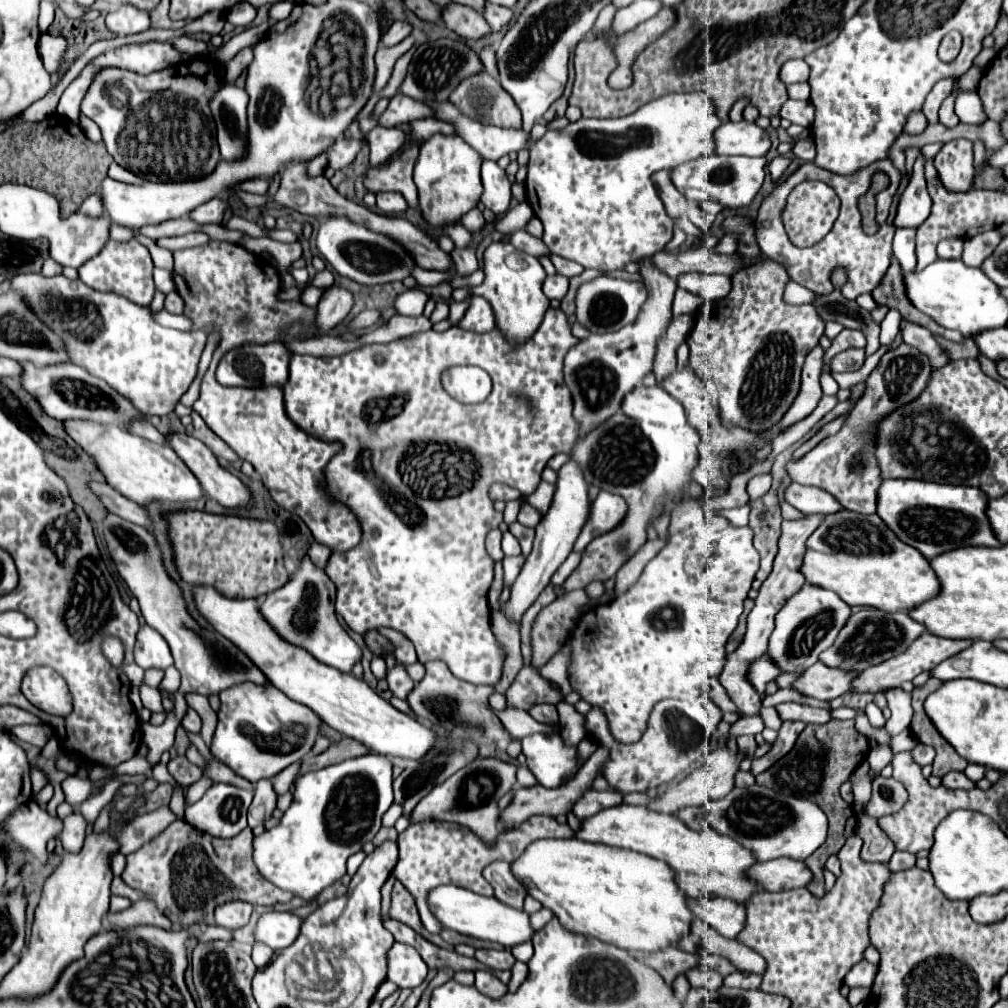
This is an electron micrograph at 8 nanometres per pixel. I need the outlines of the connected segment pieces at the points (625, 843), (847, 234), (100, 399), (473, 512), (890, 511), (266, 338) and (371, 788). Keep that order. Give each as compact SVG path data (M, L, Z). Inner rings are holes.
M619 804L615 808L601 810L599 814L589 816L581 822L575 838L633 850L667 862L675 874L677 886L691 898L721 896L743 904L745 898L759 890L759 886L745 876L745 870L755 864L755 856L743 846L739 846L739 842L711 830L707 824L704 824L701 832L695 832L673 814L661 814L649 810L647 806Z
M891 160L875 162L875 166L867 166L867 170L859 170L859 174L851 174L851 176L831 174L831 172L815 166L813 162L805 162L785 182L777 184L773 188L771 196L761 204L759 216L755 220L757 244L759 244L761 252L767 258L779 262L787 270L791 280L795 280L797 284L809 288L815 294L831 294L835 290L835 286L831 282L831 274L833 274L835 268L843 268L845 274L847 274L847 282L841 286L841 294L847 300L855 300L863 292L873 292L873 288L881 282L881 278L885 276L885 272L887 272L887 268L891 264L891 240L893 240L893 234L895 234L895 226L893 224L891 226L885 224L885 220L887 220L887 214L889 214L891 200L893 200L893 196L895 196L895 192L899 188L899 182L901 182L901 172L893 166ZM877 172L885 172L889 176L889 186L875 196L875 200L877 200L877 222L879 222L881 228L879 228L877 234L867 236L863 232L863 226L861 226L861 212L859 212L857 200L859 200L859 196L863 196L869 190L871 178ZM807 178L821 180L821 182L829 184L839 194L839 198L841 198L841 214L835 220L833 230L823 240L819 240L815 246L809 246L809 248L797 248L787 238L787 232L785 232L783 222L781 222L781 212L783 212L783 208L787 204L787 194L797 184L805 182Z
M19 362L23 372L19 376L23 388L39 400L41 408L55 420L67 420L67 418L87 418L95 422L111 422L111 424L123 424L137 416L141 416L135 408L131 408L131 402L123 398L121 394L115 394L111 386L107 386L99 378L91 378L81 366L75 366L71 362L59 362L51 366L35 366L31 362Z
M549 308L539 330L527 344L519 348L509 348L497 330L487 334L471 334L459 326L453 326L445 332L429 330L389 344L363 346L335 358L299 354L291 358L289 378L283 386L285 412L295 426L313 438L323 442L341 442L343 448L325 466L325 488L335 502L345 504L357 516L363 530L361 542L355 548L347 552L333 550L325 566L327 576L337 586L335 612L353 632L363 634L371 628L387 626L403 632L415 644L419 662L443 660L457 678L471 684L491 686L501 678L505 656L491 634L487 604L495 562L485 550L485 536L503 522L503 514L495 512L489 498L489 486L503 482L515 486L523 496L529 496L539 486L547 460L557 452L573 450L579 424L573 418L571 392L563 382L563 358L577 342L579 338L571 334L567 316L557 308ZM377 356L383 356L383 362L377 362ZM459 364L481 366L485 372L489 372L493 392L485 402L459 404L443 390L439 384L439 374L449 366ZM413 444L427 444L429 450L433 450L433 446L441 448L439 454L433 456L409 456L411 464L417 464L419 458L421 466L427 466L427 478L439 482L441 486L449 476L447 470L453 474L455 456L443 452L447 444L451 452L469 450L473 454L473 468L477 466L477 476L451 494L451 488L445 488L445 494L437 494L437 484L431 484L429 492L427 478L419 478L421 474L415 474L415 470L409 466L403 468L403 458ZM359 458L367 458L367 462L371 462L371 470L359 470ZM421 484L425 484L427 492L423 492ZM403 502L411 502L423 510L423 522L419 522L419 526L407 526L407 518L403 518L403 514L395 514L395 506L403 506Z
M883 480L877 492L877 514L901 542L917 548L927 560L959 546L999 546L985 516L987 494L979 488L921 480Z
M211 240L207 246L177 250L173 282L185 302L183 314L193 322L191 332L201 328L207 328L207 332L227 330L231 328L231 316L235 316L235 330L227 330L227 334L223 334L227 338L221 336L217 344L227 346L227 350L247 342L269 344L283 338L287 326L293 322L303 322L305 326L313 326L315 322L315 308L297 300L283 302L279 298L279 270L269 260L257 258L257 254L239 244Z
M379 754L305 772L295 780L293 802L279 826L255 838L255 864L275 886L311 900L345 874L347 858L373 840L381 828L381 816L391 804L391 762Z

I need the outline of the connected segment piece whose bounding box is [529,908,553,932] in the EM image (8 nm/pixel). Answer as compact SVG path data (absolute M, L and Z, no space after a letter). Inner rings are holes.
M541 908L539 912L535 912L535 914L529 916L529 922L531 922L531 928L537 932L537 930L541 930L551 918L553 918L553 914L551 914L547 908Z

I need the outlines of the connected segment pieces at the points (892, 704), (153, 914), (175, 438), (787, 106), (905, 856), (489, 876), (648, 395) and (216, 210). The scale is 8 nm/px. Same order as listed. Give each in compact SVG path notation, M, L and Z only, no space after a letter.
M895 688L895 690L887 690L885 696L889 702L889 710L891 710L891 718L885 724L885 728L889 730L891 736L895 736L895 734L901 734L903 730L907 730L911 724L911 716L913 716L911 694L903 692L901 688Z
M139 900L135 904L131 904L127 910L117 912L117 914L109 914L107 922L115 928L125 928L125 926L137 926L137 924L153 924L159 928L169 930L173 924L167 916L161 914L161 910L157 908L157 904L153 900Z
M169 432L165 434L167 438L167 444L177 452L177 456L187 464L187 468L193 472L193 476L199 480L201 488L205 490L207 496L215 498L219 504L223 504L225 508L235 508L235 506L249 506L251 504L251 494L247 490L247 486L237 478L233 476L231 472L227 472L225 468L219 466L215 454L197 438L189 436L189 434L179 434L179 432Z
M787 100L781 108L781 118L787 118L791 124L801 124L801 126L809 128L813 122L813 106L809 100L807 102Z
M895 852L893 858L889 860L889 870L899 872L899 870L905 870L905 868L911 868L913 864L915 864L915 854L909 854L909 852Z
M497 860L491 862L485 870L483 870L485 880L493 886L495 890L495 898L511 908L523 910L523 900L525 900L525 888L521 882L517 882L509 870L509 862Z
M637 386L633 388L621 402L621 412L629 418L635 418L635 420L649 420L649 422L655 422L655 424L685 424L687 422L687 416L685 416L685 410L679 408L679 402L675 402L675 398L671 398L661 386Z
M217 198L211 202L201 204L199 208L195 208L189 218L197 224L221 224L223 222L223 210L225 210L225 202L219 202Z

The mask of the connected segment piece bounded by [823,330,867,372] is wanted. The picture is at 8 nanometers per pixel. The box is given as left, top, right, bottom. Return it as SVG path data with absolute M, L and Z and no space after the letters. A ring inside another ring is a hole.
M843 330L829 346L829 350L823 356L823 372L831 372L831 356L839 354L847 348L865 348L865 334L861 330Z

